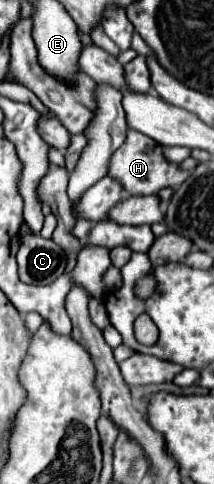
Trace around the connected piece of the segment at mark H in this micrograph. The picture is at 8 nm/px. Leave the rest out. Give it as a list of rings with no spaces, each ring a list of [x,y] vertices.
[[[129,129],[123,147],[119,147],[119,151],[115,151],[115,155],[111,155],[107,177],[115,179],[127,195],[155,195],[159,189],[179,187],[183,183],[183,179],[187,177],[187,171],[181,171],[177,165],[169,163],[163,157],[163,145],[155,143],[153,139],[149,139],[147,135],[143,135],[139,131]]]

